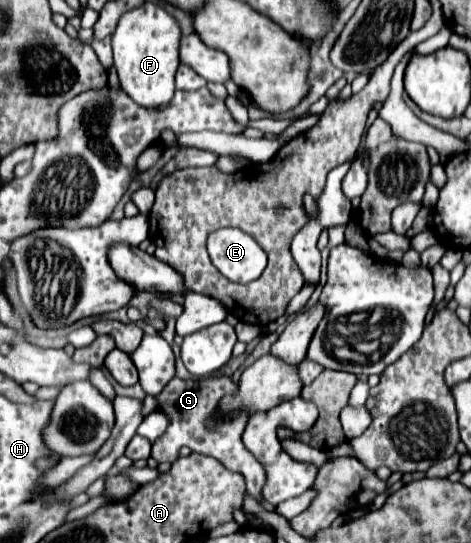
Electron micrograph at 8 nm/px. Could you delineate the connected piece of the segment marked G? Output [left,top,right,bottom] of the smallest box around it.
[151,376,267,502]

